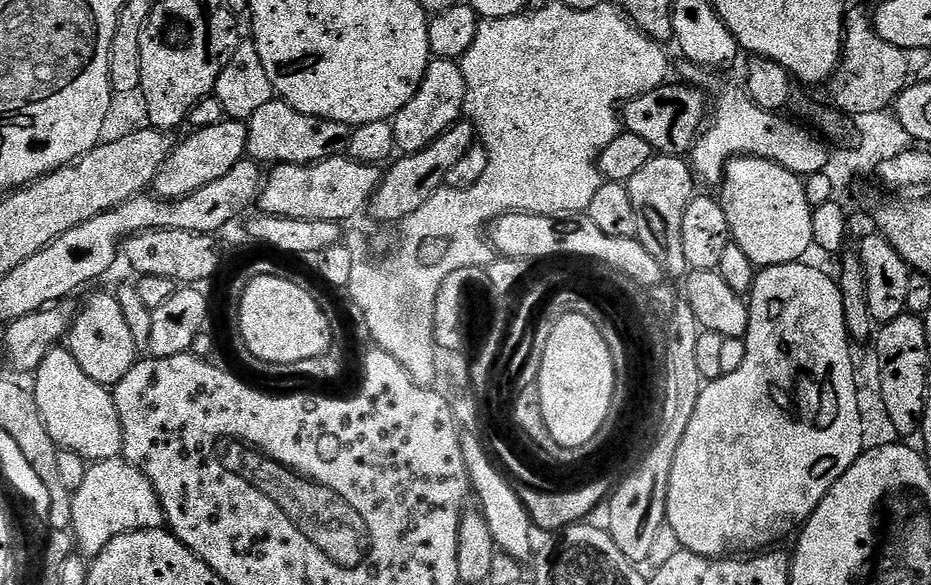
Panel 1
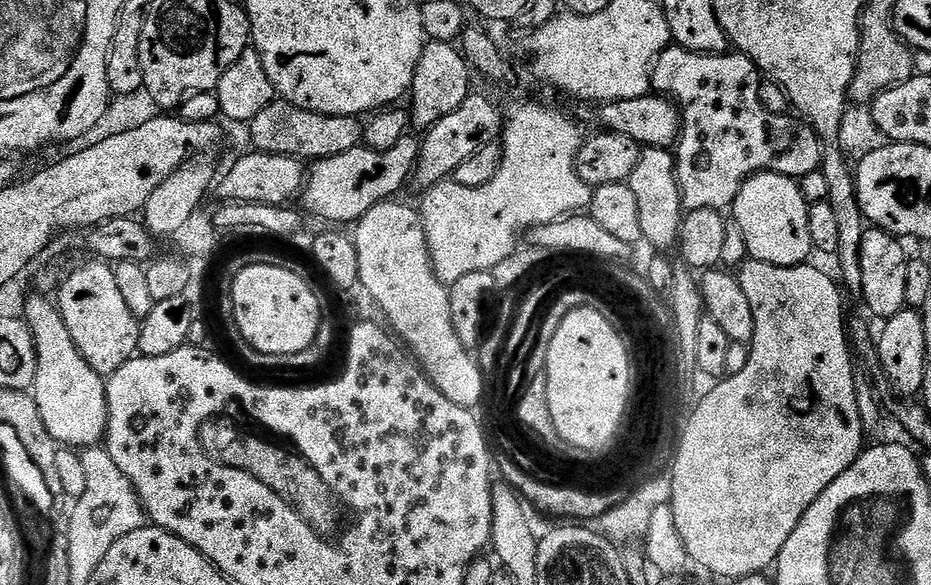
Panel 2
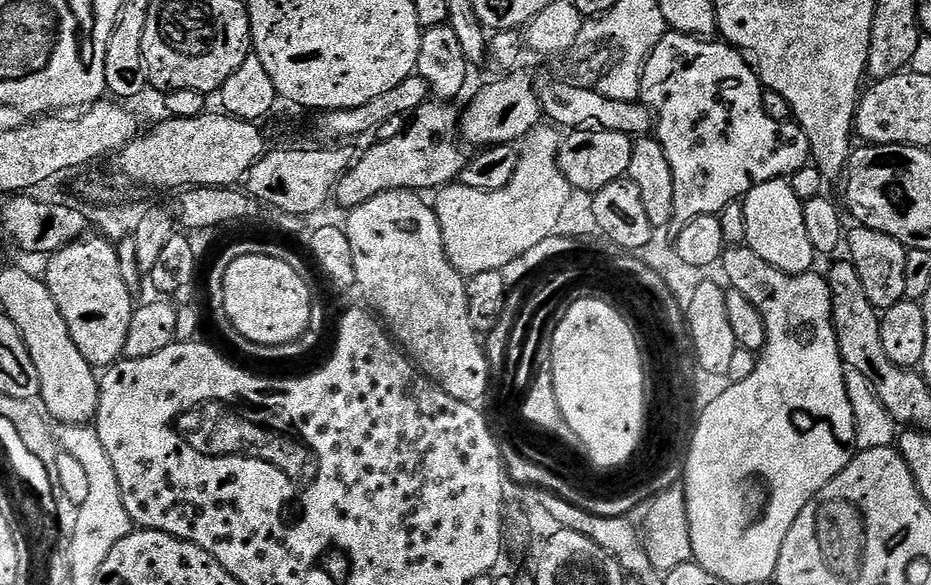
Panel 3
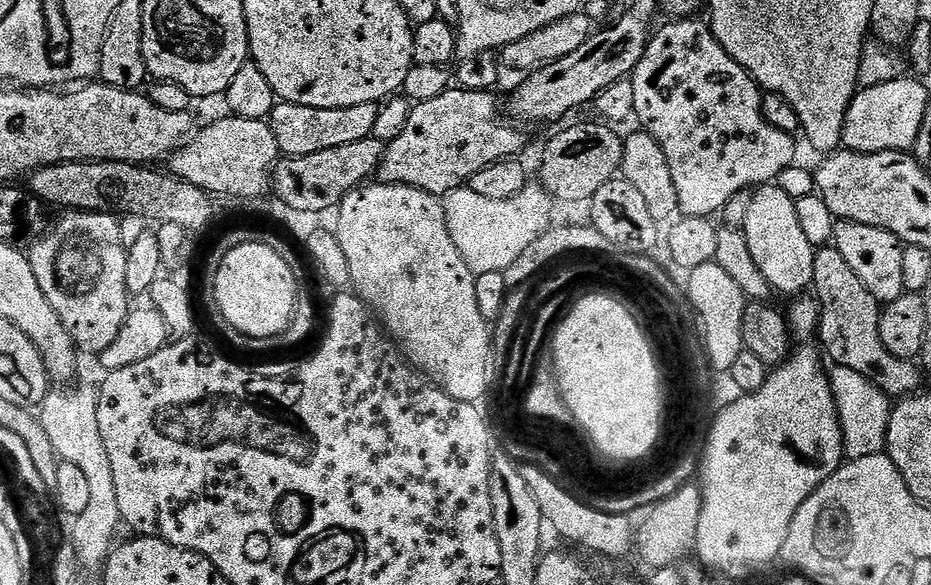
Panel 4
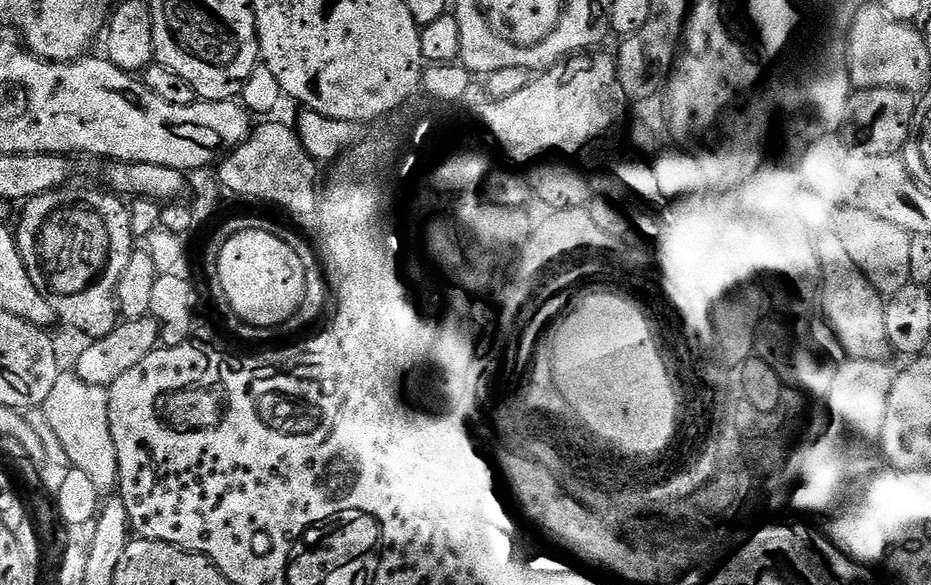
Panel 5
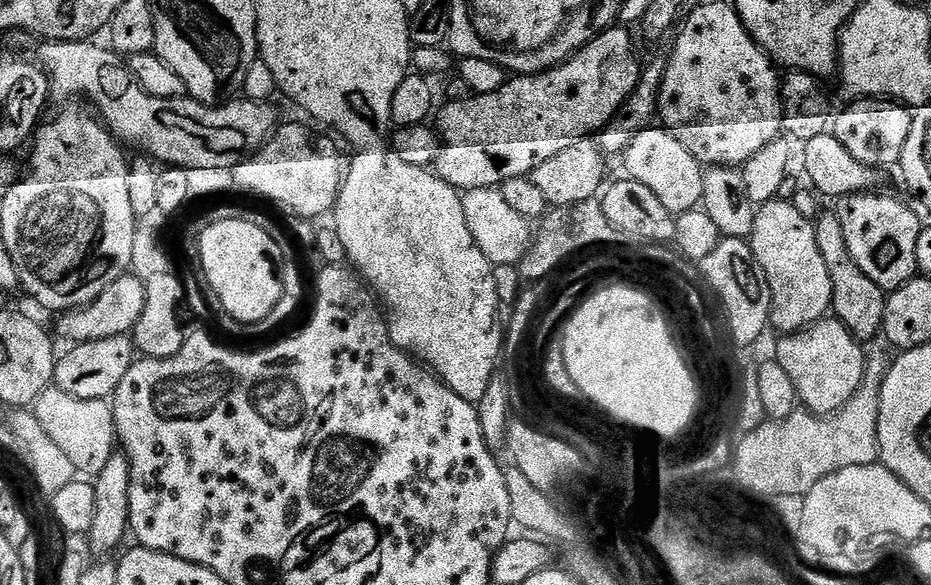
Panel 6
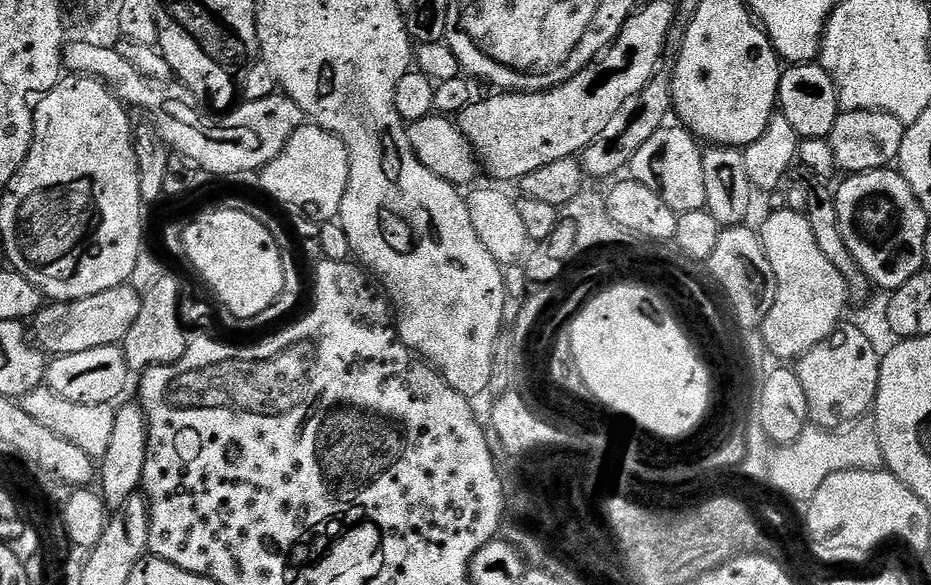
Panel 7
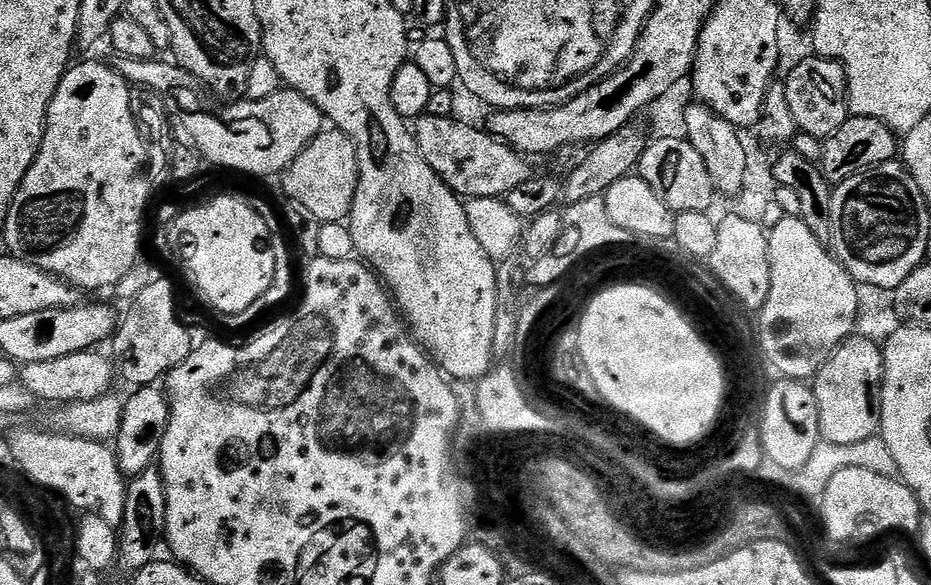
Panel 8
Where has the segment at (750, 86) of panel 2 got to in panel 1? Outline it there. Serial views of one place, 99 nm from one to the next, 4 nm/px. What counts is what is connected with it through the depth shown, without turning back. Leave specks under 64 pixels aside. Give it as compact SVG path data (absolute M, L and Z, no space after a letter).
M743 87L724 88L716 96L716 105L711 105L710 119L690 151L693 173L701 185L720 186L724 183L724 168L734 157L757 156L801 178L819 176L827 165L830 152L820 145L821 137L815 131L809 131L787 115L760 108Z

